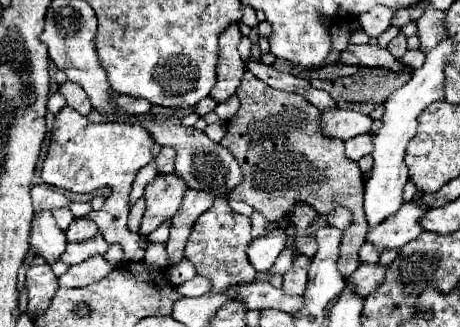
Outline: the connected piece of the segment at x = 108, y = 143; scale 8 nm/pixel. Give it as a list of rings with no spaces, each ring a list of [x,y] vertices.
[[[64,106],[56,114],[54,124],[56,126],[52,130],[50,148],[40,170],[42,180],[50,186],[64,188],[70,192],[94,192],[102,186],[110,186],[112,193],[104,202],[104,206],[98,212],[90,212],[88,218],[92,218],[98,224],[106,242],[122,244],[126,260],[142,260],[146,246],[143,246],[138,233],[128,230],[127,219],[134,176],[142,166],[146,166],[152,160],[152,136],[140,124],[94,124],[70,106]]]

